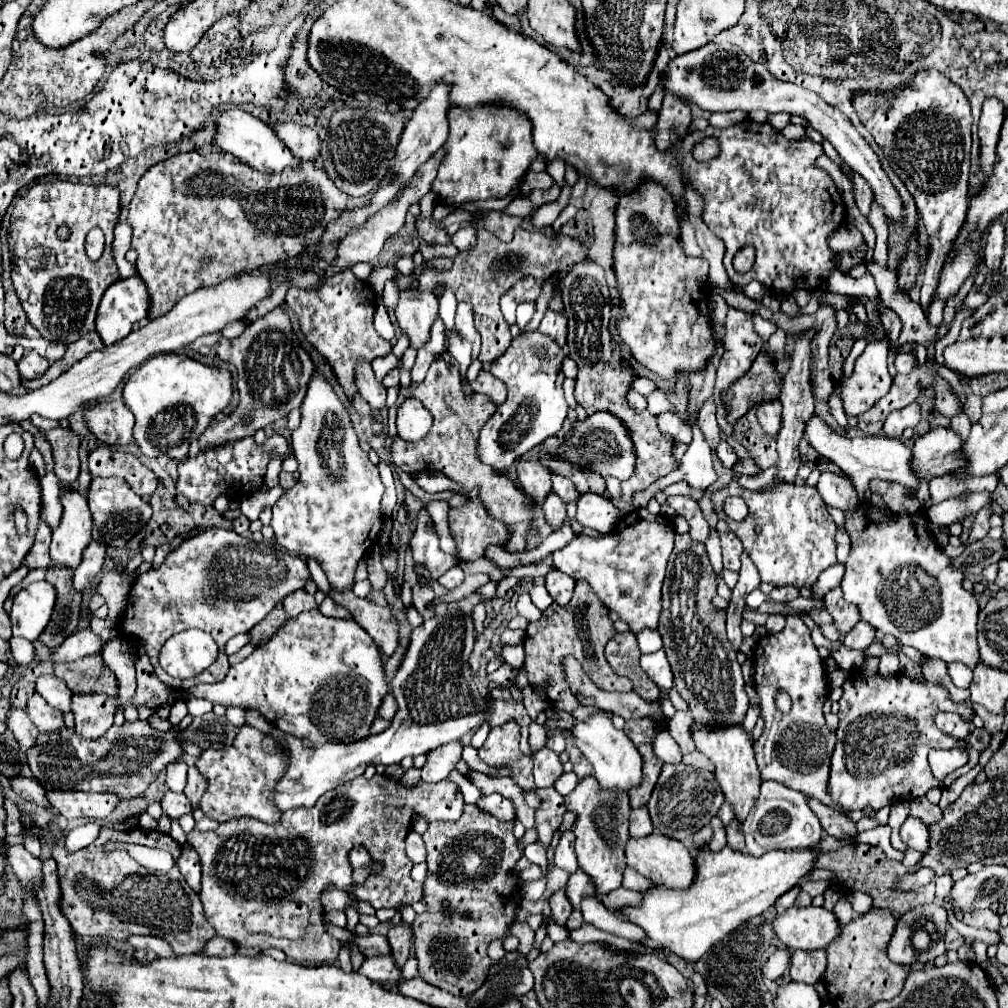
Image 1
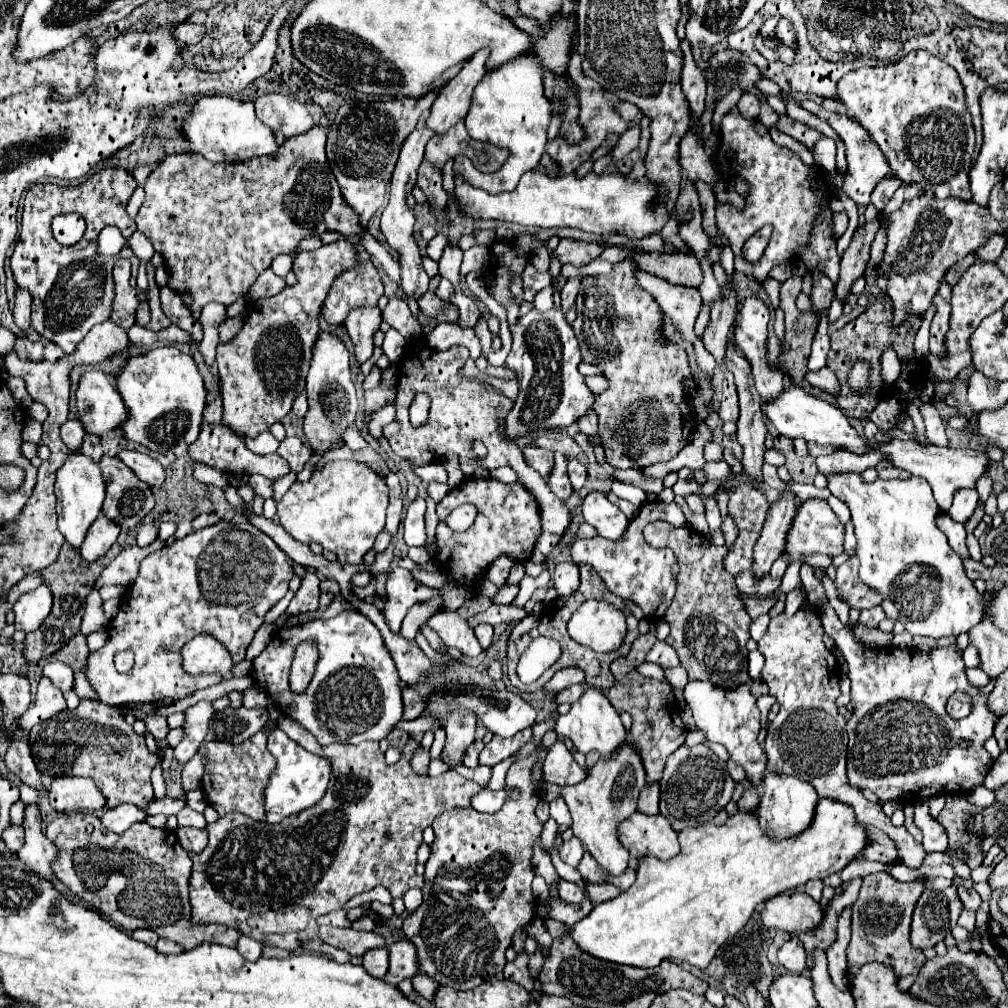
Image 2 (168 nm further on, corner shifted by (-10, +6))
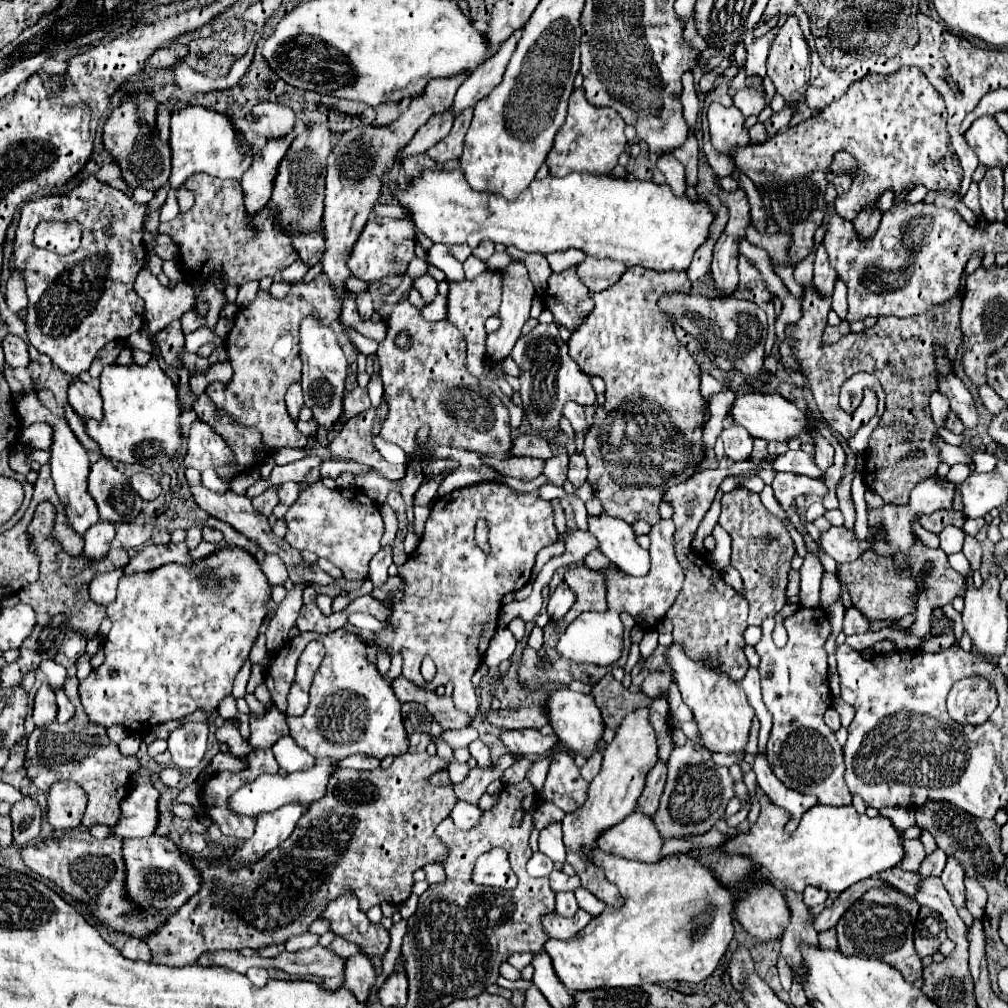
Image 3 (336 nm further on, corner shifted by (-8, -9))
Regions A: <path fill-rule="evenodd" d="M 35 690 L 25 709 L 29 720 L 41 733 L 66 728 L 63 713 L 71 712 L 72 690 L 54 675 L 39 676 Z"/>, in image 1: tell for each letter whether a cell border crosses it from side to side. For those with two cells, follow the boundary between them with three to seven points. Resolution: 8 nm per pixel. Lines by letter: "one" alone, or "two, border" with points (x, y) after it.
A: two, border (36, 693), (49, 704), (62, 713)

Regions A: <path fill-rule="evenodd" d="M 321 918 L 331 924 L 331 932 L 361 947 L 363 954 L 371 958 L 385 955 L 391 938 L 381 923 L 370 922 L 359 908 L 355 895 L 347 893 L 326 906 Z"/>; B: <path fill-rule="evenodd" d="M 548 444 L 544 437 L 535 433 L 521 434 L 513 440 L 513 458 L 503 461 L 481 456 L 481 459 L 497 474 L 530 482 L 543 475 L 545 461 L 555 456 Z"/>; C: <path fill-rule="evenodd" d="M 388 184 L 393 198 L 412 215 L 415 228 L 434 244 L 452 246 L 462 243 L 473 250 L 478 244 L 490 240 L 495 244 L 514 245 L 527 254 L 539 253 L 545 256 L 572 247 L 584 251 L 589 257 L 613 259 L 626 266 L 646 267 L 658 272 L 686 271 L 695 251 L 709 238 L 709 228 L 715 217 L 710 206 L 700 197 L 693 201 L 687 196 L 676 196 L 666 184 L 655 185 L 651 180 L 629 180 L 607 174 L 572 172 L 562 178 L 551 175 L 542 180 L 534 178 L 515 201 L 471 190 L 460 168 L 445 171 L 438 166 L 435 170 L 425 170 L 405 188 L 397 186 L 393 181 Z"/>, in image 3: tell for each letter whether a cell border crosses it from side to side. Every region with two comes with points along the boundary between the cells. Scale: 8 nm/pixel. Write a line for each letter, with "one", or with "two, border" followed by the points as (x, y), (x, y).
A: one
B: two, border (513, 456), (537, 457), (544, 462)
C: one

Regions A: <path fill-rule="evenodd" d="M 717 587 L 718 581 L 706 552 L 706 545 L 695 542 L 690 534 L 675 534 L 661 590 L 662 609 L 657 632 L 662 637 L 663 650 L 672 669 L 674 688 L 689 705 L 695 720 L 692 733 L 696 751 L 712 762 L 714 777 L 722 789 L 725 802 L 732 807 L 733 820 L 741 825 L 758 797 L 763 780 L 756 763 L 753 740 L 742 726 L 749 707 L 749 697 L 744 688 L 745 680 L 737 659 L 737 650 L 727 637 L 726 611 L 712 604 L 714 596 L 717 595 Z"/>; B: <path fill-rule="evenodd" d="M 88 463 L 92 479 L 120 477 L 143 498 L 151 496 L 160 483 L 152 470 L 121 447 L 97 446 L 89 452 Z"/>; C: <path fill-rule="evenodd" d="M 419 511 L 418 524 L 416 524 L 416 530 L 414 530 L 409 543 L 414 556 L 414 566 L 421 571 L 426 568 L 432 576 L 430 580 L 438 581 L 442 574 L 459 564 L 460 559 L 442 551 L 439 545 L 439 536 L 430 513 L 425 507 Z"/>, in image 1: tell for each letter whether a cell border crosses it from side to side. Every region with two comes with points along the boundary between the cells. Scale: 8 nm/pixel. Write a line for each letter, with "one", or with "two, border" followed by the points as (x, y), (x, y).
A: two, border (695, 722), (701, 727), (712, 729), (737, 724), (741, 725)
B: one
C: one

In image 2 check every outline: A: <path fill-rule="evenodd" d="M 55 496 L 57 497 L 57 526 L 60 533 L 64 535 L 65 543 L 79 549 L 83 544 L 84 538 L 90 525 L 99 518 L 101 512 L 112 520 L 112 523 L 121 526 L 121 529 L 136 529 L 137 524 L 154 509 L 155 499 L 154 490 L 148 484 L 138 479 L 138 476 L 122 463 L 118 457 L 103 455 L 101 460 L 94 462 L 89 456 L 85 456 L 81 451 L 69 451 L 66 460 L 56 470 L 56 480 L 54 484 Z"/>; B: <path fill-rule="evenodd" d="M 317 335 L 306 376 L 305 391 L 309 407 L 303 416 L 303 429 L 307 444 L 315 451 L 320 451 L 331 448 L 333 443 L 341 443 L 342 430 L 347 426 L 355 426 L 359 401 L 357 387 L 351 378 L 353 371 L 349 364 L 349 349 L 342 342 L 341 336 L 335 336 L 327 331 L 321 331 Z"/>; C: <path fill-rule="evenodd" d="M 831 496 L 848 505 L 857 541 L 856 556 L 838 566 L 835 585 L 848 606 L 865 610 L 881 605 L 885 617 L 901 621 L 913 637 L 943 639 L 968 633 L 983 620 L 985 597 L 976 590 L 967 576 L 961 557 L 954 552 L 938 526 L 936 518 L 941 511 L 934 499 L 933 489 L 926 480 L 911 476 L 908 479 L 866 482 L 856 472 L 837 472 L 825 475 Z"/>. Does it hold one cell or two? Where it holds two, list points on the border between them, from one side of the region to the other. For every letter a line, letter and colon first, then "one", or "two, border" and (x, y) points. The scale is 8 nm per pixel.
A: two, border (97, 462), (105, 489), (105, 495), (101, 504), (102, 511)
B: one
C: two, border (856, 556), (859, 561), (859, 577), (879, 593), (883, 598), (880, 602), (881, 604)

